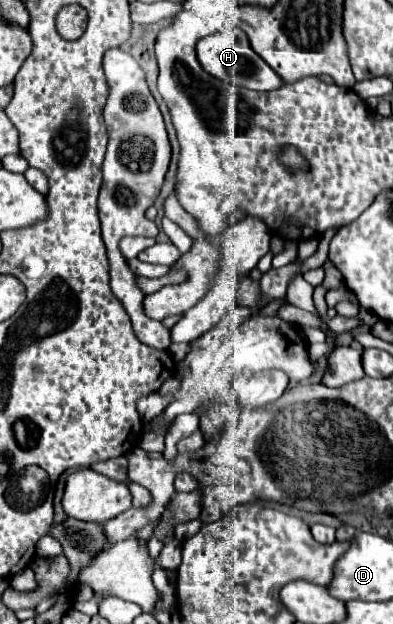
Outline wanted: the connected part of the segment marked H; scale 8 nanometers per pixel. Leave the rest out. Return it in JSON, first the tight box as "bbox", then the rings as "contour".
{"bbox":[196,27,284,91],"contour":[[[238,27],[204,37],[196,47],[196,55],[206,73],[210,73],[212,77],[218,77],[220,81],[228,81],[236,87],[272,91],[272,89],[278,89],[280,85],[284,85],[284,81],[278,79],[278,75],[274,75],[274,71],[270,71],[270,67],[266,67],[266,63],[262,63],[262,59],[258,59],[258,55],[254,55],[254,51],[250,51],[246,33],[240,31]]]}

